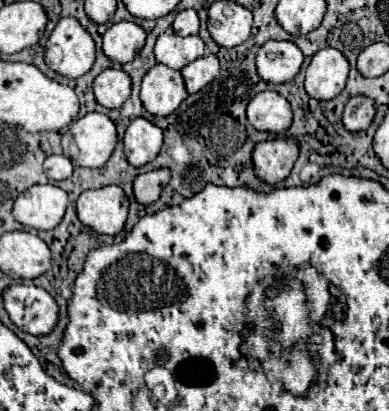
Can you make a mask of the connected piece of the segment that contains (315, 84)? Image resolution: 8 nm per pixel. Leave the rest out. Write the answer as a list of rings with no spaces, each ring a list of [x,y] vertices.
[[[321,48],[307,66],[305,90],[317,100],[331,100],[345,88],[349,60],[337,48]]]

